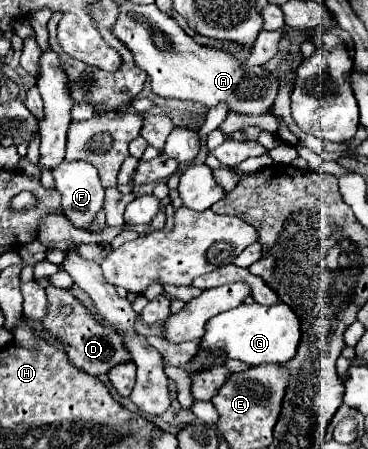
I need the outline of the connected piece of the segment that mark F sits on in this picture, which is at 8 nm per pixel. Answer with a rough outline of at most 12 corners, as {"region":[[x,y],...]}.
{"region":[[61,162],[53,178],[71,226],[95,232],[105,198],[97,168]]}

